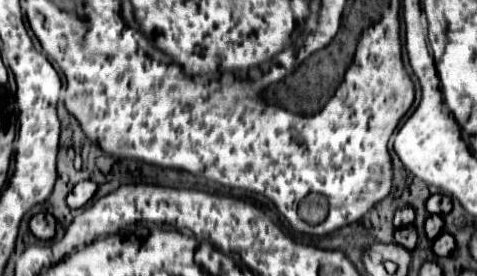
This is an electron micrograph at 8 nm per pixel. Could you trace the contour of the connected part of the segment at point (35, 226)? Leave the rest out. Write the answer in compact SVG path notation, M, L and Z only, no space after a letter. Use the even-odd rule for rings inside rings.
M35 214L29 222L29 228L31 232L37 236L37 238L43 238L43 240L51 240L55 236L55 224L53 220L47 216L47 214Z

